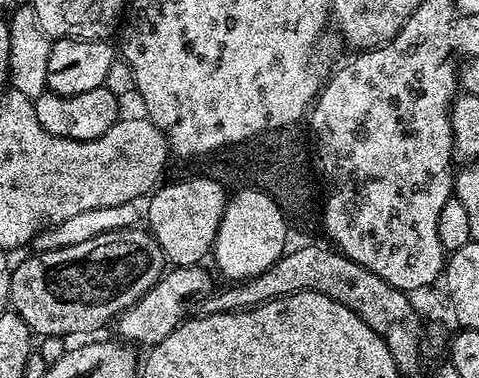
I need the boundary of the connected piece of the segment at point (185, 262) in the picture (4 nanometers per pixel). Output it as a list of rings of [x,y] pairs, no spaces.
[[[187,178],[184,182],[160,185],[146,199],[146,225],[157,240],[164,259],[172,267],[199,266],[202,258],[214,251],[217,228],[221,224],[228,197],[228,191],[223,191],[222,184],[215,178]]]

